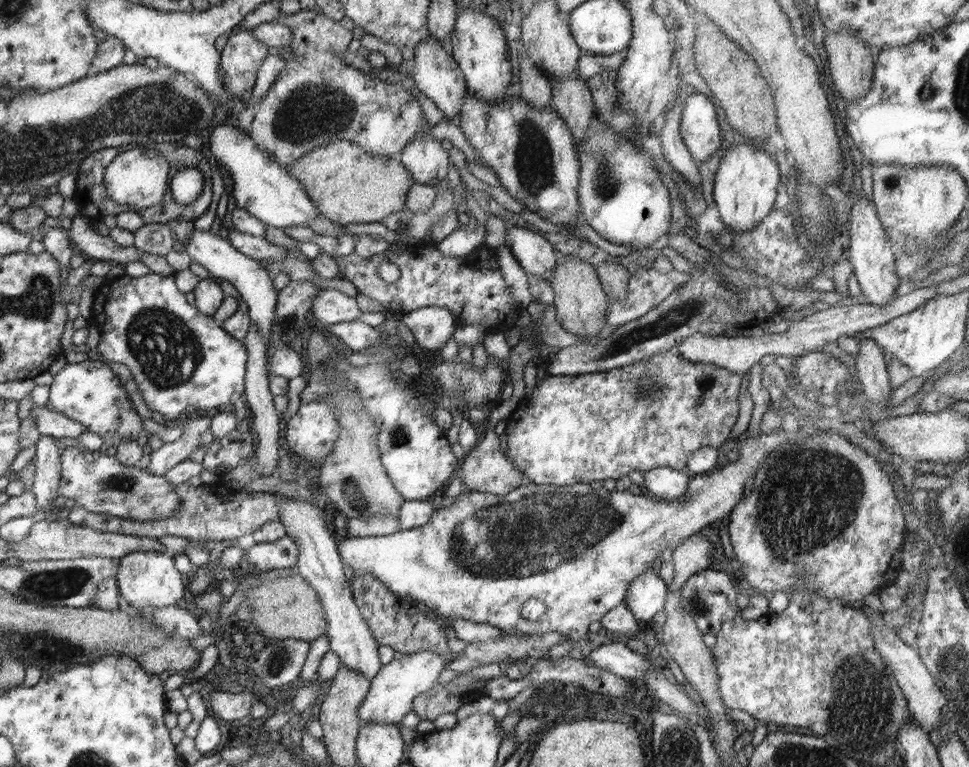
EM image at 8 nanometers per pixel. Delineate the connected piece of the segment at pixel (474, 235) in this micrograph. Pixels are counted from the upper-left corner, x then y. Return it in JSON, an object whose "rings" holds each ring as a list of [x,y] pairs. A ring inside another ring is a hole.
{"rings":[[[471,214],[461,217],[458,228],[437,244],[438,250],[446,256],[464,256],[485,243],[486,229]]]}

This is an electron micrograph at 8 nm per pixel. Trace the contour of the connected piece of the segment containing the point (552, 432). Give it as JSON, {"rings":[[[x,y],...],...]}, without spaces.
{"rings":[[[670,350],[662,354],[650,355],[642,360],[630,363],[623,367],[618,367],[609,371],[598,371],[597,373],[583,374],[578,376],[548,375],[542,383],[535,386],[531,394],[523,397],[514,411],[506,420],[506,459],[510,459],[516,469],[524,473],[524,477],[533,484],[568,486],[581,483],[590,485],[596,481],[618,480],[622,476],[627,476],[630,471],[641,473],[650,472],[654,468],[672,468],[678,471],[687,472],[687,462],[690,456],[699,448],[713,446],[720,449],[725,442],[729,442],[728,435],[732,432],[736,419],[738,418],[741,375],[730,372],[719,366],[706,362],[690,362],[676,351]]]}

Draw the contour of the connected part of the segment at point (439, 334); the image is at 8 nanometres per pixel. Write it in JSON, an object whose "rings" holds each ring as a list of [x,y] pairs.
{"rings":[[[443,306],[417,308],[401,316],[424,352],[438,352],[453,337],[455,316]]]}

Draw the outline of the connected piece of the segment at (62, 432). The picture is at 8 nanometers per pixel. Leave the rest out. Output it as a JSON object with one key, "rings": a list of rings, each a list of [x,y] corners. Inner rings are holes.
{"rings":[[[32,404],[31,416],[35,418],[38,432],[42,435],[59,438],[77,438],[85,426],[74,419],[68,418],[61,411],[49,410],[44,405]]]}

